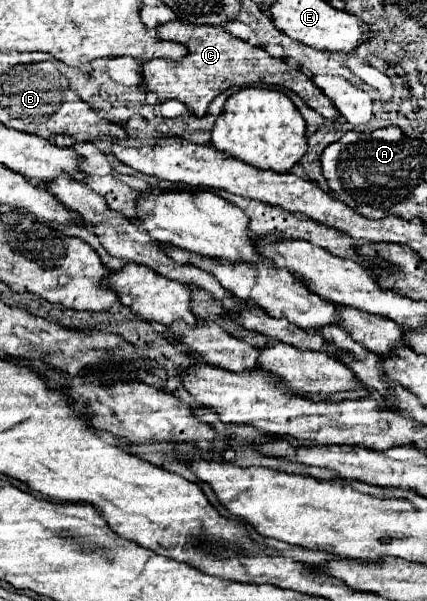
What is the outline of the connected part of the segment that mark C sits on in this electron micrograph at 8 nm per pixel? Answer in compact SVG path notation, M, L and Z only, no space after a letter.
M169 21L155 27L157 37L163 41L175 41L187 47L187 55L179 61L165 61L165 59L153 59L153 61L141 61L141 75L143 75L143 87L145 91L153 91L159 95L159 101L177 99L187 105L197 117L203 117L209 103L223 93L227 87L243 87L249 83L265 83L265 85L277 85L285 87L293 93L297 93L311 109L321 113L325 119L335 121L339 117L339 111L335 105L311 83L311 77L305 75L299 69L291 69L283 63L283 59L271 57L265 49L253 47L243 39L233 37L223 27L213 25L187 25L181 21Z

